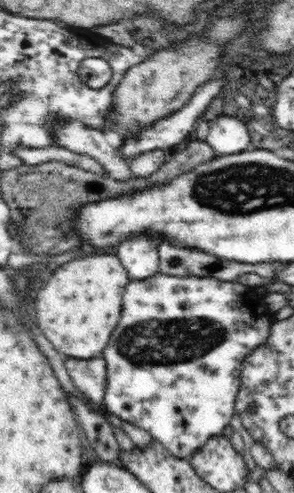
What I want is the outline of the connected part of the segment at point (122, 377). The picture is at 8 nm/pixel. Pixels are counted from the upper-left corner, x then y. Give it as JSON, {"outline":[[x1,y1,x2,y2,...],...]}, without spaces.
{"outline":[[155,276,147,280,135,280,127,286,123,294,123,312,121,322,117,330,111,334,111,342,107,350,103,350,103,359,107,363,107,387,105,396,99,406,107,416,115,415,122,421,135,425,151,434,151,437,163,444,165,449,173,456,187,459,197,450,201,450,207,440,211,437,223,435,223,431,230,424,235,414,235,400,241,384,241,371,245,358,249,356,261,344,267,342,271,334,272,314,267,309,263,296,256,291,256,287,247,288,239,282,227,282,226,280,215,280,215,278,173,278,173,276]]}

